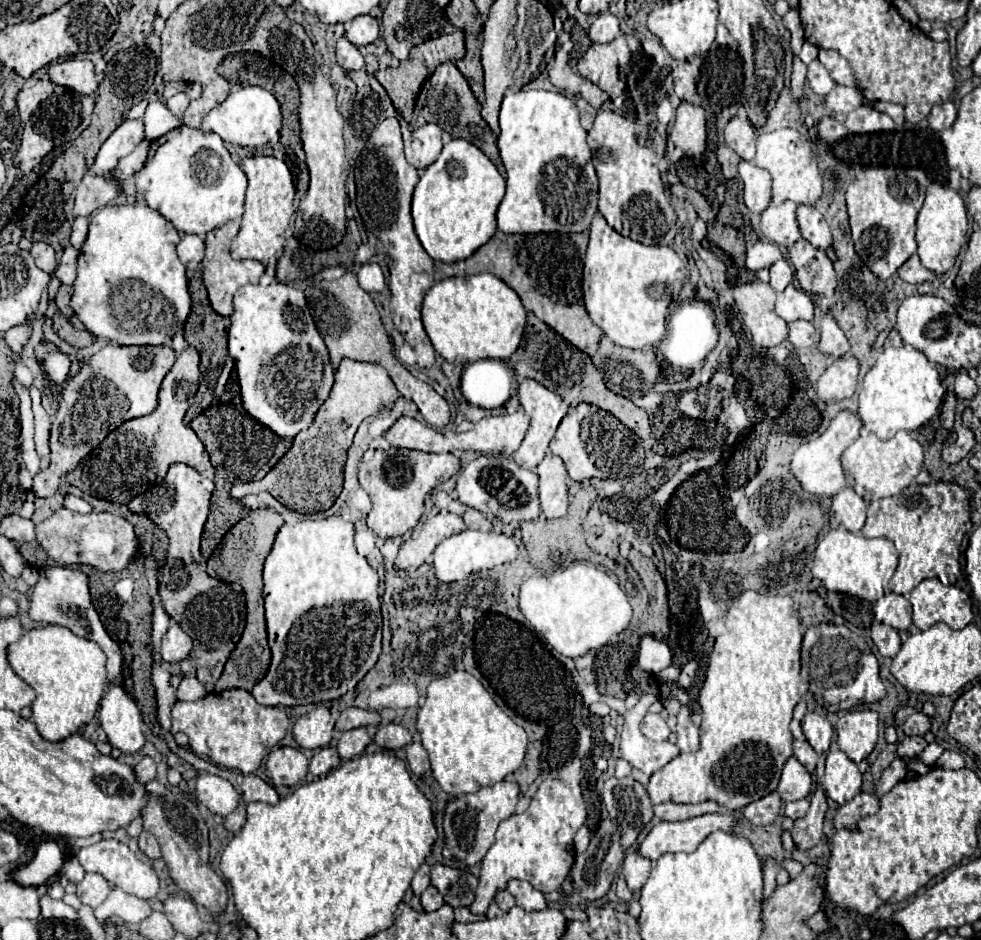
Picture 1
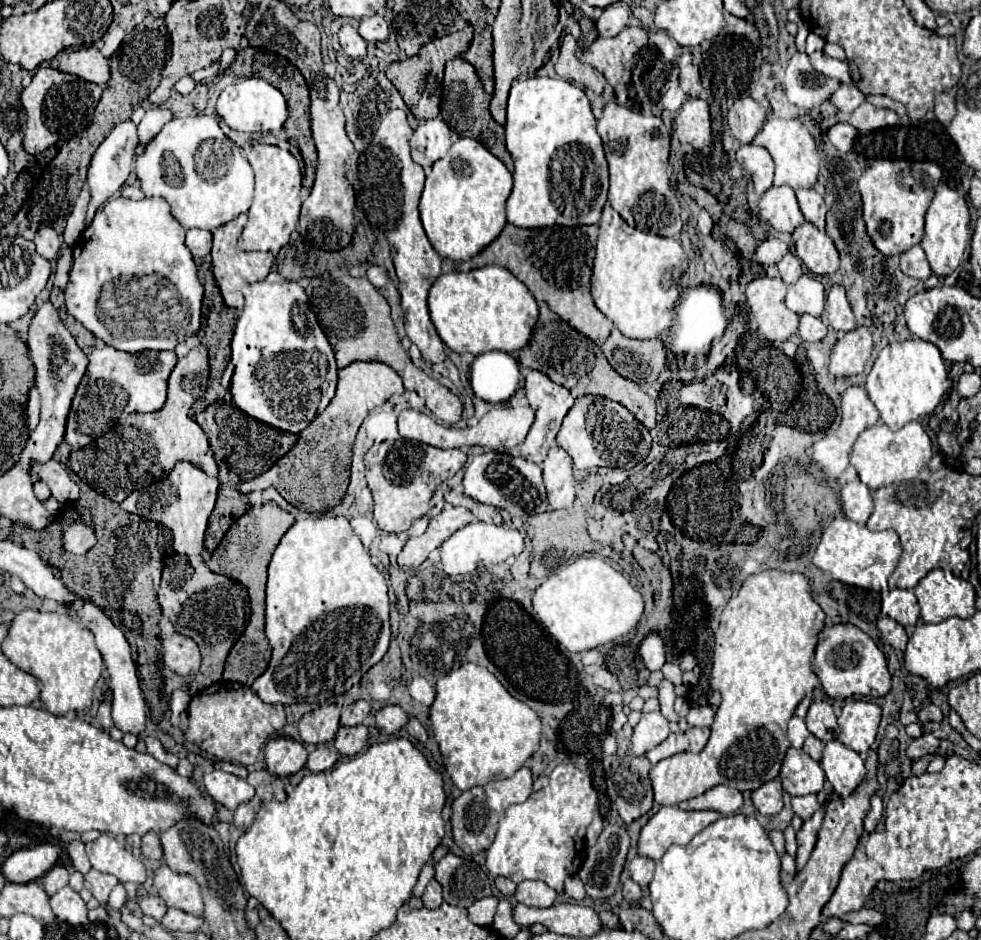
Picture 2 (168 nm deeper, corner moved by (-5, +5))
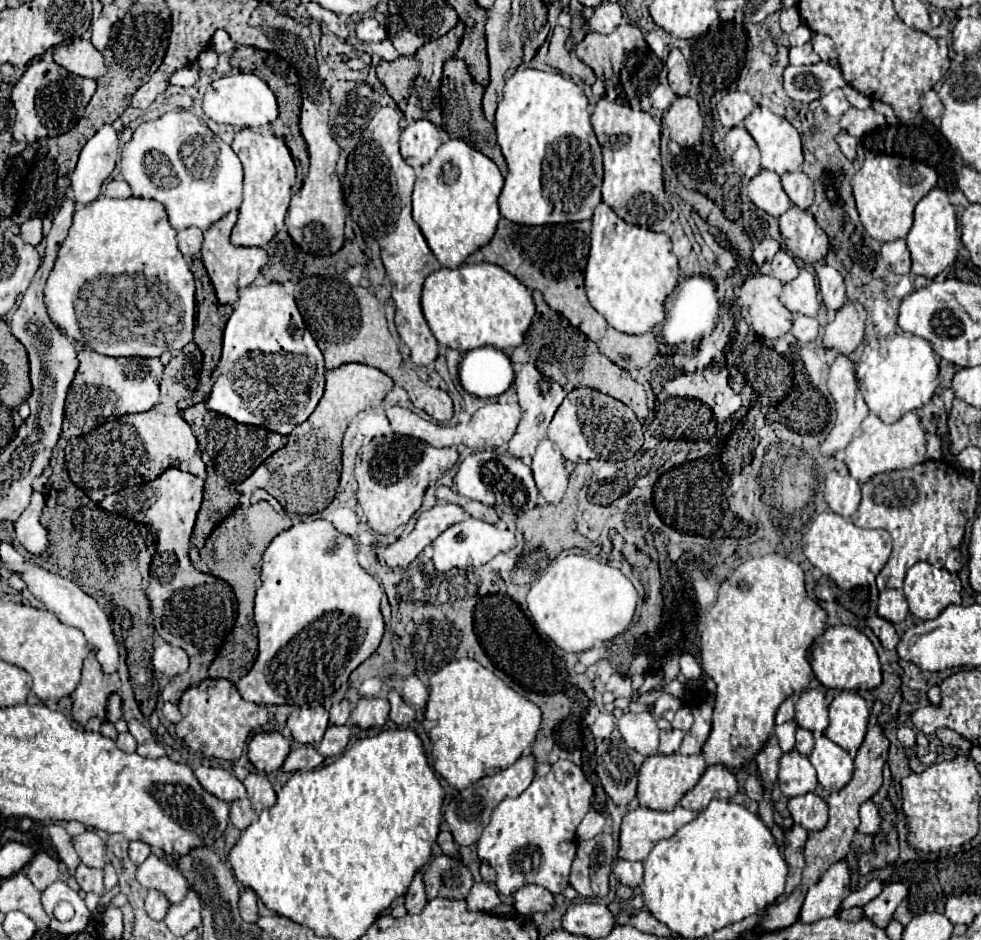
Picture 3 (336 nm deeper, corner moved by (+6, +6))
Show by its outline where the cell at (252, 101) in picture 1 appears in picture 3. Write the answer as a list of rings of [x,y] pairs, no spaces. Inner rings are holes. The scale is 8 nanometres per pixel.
[[[234,72],[230,76],[214,80],[204,94],[202,108],[208,118],[214,122],[230,124],[230,126],[242,126],[242,128],[260,128],[268,126],[278,118],[278,106],[276,106],[276,96],[268,88],[264,80],[254,76],[252,72]]]

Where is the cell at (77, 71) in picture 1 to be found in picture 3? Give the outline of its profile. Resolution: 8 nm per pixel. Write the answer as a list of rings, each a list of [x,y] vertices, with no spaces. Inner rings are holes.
[[[76,40],[72,44],[58,44],[54,48],[54,60],[62,68],[70,70],[72,74],[94,78],[106,74],[106,64],[102,58],[102,52],[98,52],[90,40]]]

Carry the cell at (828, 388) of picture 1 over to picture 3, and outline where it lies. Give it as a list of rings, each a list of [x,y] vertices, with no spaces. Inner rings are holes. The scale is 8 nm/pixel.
[[[846,302],[826,324],[824,346],[836,348],[840,354],[850,354],[864,338],[864,322],[864,306],[860,302]]]

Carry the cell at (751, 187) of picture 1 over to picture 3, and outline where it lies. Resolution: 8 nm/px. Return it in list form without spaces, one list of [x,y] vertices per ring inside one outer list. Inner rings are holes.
[[[744,126],[730,128],[726,138],[724,138],[724,146],[726,146],[726,154],[732,158],[734,166],[746,178],[754,178],[754,174],[758,174],[760,150]]]

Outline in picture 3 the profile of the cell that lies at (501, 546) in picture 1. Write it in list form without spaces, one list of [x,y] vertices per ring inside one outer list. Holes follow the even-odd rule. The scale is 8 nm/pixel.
[[[466,518],[464,522],[458,522],[444,530],[434,542],[434,566],[438,572],[448,572],[452,568],[470,568],[470,566],[482,566],[490,562],[496,554],[508,552],[516,546],[516,538],[508,528],[500,528],[494,524],[488,524],[484,520]]]

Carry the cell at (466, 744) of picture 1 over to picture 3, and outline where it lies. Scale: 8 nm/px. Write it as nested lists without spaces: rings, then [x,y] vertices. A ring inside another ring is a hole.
[[[462,658],[430,676],[426,720],[432,722],[430,740],[434,770],[452,788],[464,790],[484,776],[512,766],[534,742],[542,712],[494,672],[472,658]]]

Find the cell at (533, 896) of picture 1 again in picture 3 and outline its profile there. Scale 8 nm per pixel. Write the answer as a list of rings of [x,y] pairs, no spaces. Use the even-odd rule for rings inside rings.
[[[528,884],[514,894],[514,908],[526,918],[532,918],[534,912],[548,912],[554,908],[554,904],[554,896],[542,886]]]

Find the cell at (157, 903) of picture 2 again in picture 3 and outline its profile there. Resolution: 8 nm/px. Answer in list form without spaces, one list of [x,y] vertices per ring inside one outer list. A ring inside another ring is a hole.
[[[150,890],[146,896],[146,912],[154,920],[162,920],[170,908],[170,902],[166,902],[166,896],[158,890]]]

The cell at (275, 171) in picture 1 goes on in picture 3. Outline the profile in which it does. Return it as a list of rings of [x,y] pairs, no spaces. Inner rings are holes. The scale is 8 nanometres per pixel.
[[[250,128],[236,132],[232,150],[238,154],[244,166],[244,202],[240,206],[238,222],[232,230],[232,244],[264,248],[278,234],[278,230],[284,228],[292,184],[296,180],[296,166],[282,138],[274,134],[258,134]]]

